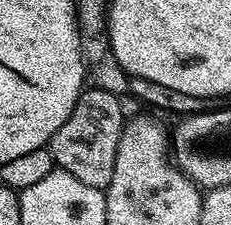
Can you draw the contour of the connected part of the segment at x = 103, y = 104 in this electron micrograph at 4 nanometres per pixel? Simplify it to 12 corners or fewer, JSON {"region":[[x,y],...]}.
{"region":[[82,90],[48,141],[54,164],[104,191],[127,122],[118,96]]}

